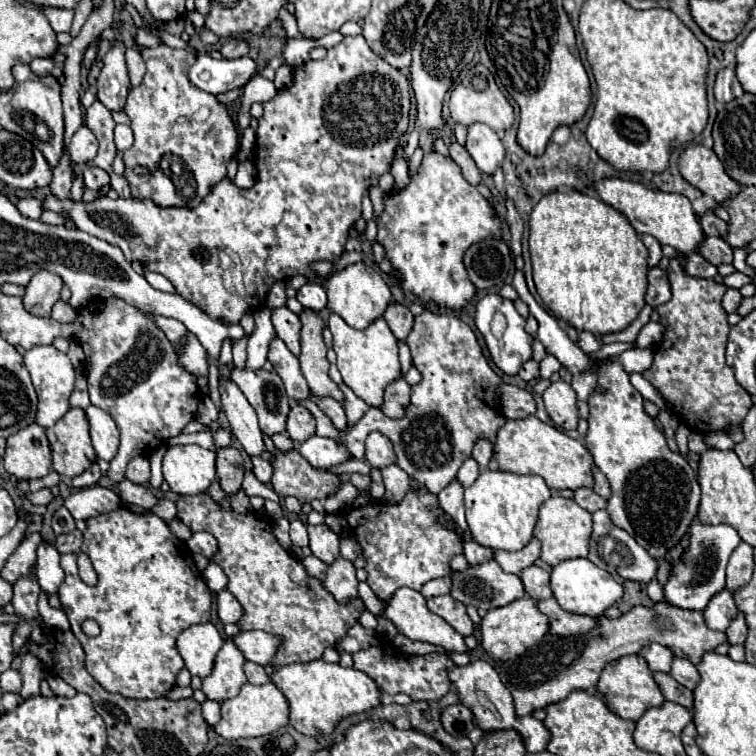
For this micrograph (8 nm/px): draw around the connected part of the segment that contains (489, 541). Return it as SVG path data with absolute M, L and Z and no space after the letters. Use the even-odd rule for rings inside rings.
M483 470L479 478L465 488L467 524L473 540L491 550L517 552L533 538L539 506L549 500L551 492L541 476L535 474L513 474L499 470Z

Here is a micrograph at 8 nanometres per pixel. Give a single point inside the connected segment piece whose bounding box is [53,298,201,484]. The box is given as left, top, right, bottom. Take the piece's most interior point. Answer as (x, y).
(150, 398)

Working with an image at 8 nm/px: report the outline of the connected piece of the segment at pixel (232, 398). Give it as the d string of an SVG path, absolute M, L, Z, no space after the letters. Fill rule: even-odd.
M219 376L219 392L233 434L239 438L249 456L259 456L265 450L265 444L261 440L261 428L257 424L257 414L253 406L231 378Z

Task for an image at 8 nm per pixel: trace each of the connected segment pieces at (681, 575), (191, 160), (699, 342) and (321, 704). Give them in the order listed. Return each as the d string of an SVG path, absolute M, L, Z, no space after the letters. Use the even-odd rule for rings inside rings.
M699 516L689 526L689 546L683 550L681 560L675 564L667 584L663 586L663 600L683 610L703 612L709 600L725 588L725 566L731 552L739 546L741 538L729 524L703 524Z
M165 44L157 48L143 48L147 72L139 86L129 90L123 112L131 120L135 142L123 152L125 180L131 186L133 196L147 196L155 204L167 206L189 206L195 208L211 188L227 174L227 162L237 154L239 138L237 128L227 116L227 110L215 100L215 96L195 88L189 82L189 68L197 56L185 50L169 48ZM205 108L209 114L203 122L177 122L187 112ZM143 164L151 168L151 176L137 176L133 168Z
M683 256L671 260L667 276L673 296L657 308L665 328L663 342L655 350L653 364L643 372L643 378L657 388L657 392L671 404L671 412L677 420L687 428L701 434L719 430L729 432L733 426L743 422L753 402L749 392L737 384L733 368L725 362L725 346L731 328L721 298L727 286L685 274Z
M325 660L295 662L281 666L271 674L271 682L289 700L291 726L305 736L331 734L343 718L381 706L381 690L373 678L355 668L327 664Z

